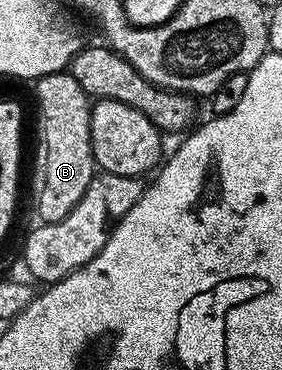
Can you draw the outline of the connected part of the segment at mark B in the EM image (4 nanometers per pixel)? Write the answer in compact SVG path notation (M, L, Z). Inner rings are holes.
M62 70L40 77L37 84L37 149L33 152L33 204L37 207L37 220L54 224L71 210L83 198L87 186L91 186L95 175L93 151L91 150L91 118L89 109L91 97L75 82L72 71Z

